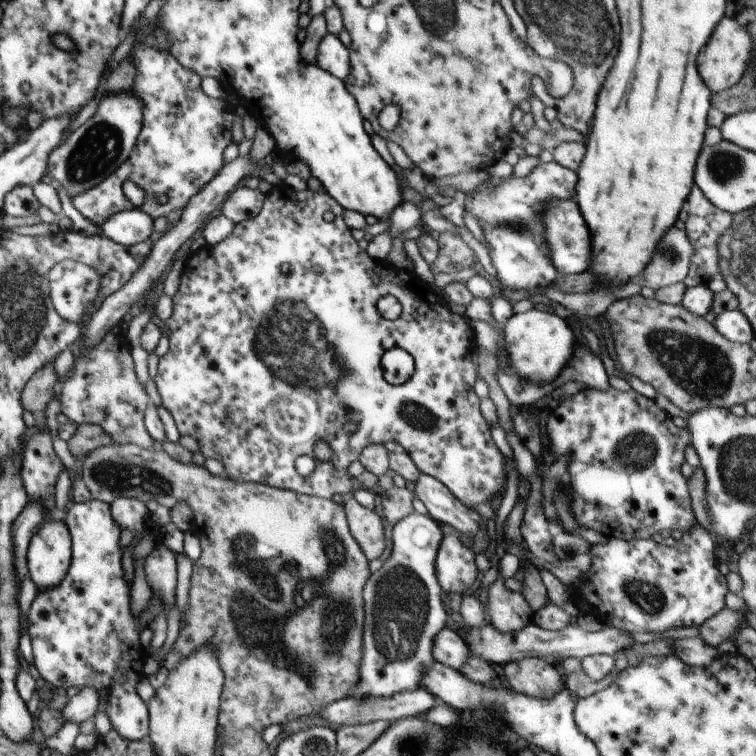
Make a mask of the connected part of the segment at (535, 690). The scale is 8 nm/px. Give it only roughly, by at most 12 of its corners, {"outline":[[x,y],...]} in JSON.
{"outline":[[528,657],[504,666],[516,692],[550,698],[564,688],[555,663]]}

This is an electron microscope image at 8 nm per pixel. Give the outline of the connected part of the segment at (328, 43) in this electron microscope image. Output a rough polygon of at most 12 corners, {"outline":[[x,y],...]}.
{"outline":[[330,32],[318,45],[317,64],[345,84],[349,50]]}

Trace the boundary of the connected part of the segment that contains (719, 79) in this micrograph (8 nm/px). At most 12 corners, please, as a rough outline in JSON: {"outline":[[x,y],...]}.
{"outline":[[732,17],[720,20],[698,56],[711,93],[740,82],[754,40]]}

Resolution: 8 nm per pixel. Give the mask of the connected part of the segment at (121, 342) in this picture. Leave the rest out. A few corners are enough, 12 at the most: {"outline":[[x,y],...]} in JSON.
{"outline":[[126,339],[72,346],[60,413],[144,450],[151,399]]}

